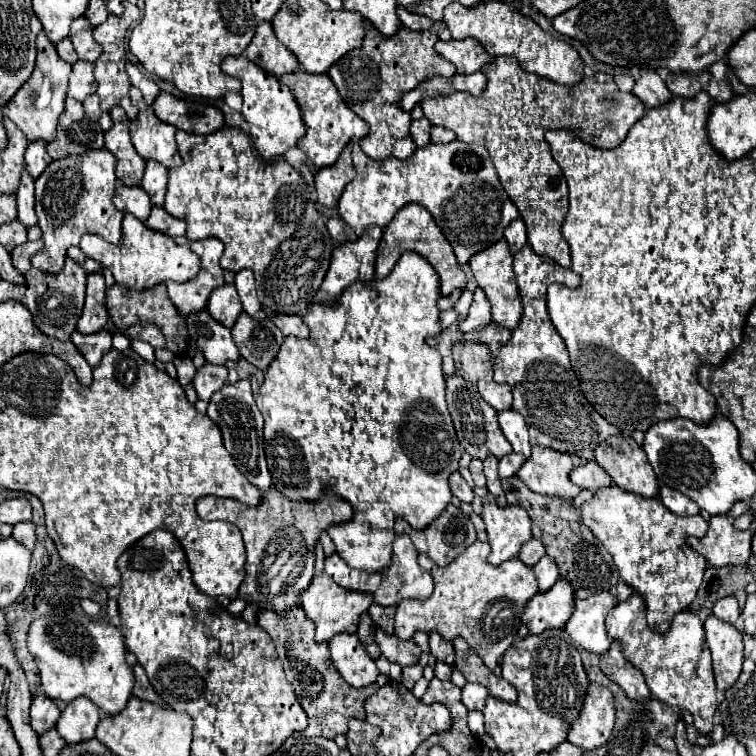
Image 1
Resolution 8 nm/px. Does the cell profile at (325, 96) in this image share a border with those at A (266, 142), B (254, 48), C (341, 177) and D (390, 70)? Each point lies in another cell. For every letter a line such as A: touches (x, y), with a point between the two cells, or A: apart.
A: touches (298, 106)
B: touches (288, 72)
C: touches (338, 157)
D: touches (348, 106)

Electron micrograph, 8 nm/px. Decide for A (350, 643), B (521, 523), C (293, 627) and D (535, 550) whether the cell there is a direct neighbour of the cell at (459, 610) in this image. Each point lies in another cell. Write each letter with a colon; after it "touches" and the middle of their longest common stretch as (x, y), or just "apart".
A: apart
B: touches (499, 563)
C: apart
D: touches (524, 561)

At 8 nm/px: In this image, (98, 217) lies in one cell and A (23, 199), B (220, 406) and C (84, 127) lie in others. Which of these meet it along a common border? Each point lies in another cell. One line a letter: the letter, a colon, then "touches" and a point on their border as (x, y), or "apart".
A: touches (33, 202)
B: apart
C: touches (77, 153)

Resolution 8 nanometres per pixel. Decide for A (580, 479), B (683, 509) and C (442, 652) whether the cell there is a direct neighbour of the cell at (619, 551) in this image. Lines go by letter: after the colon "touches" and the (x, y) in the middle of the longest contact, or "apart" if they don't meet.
A: touches (605, 486)
B: touches (672, 511)
C: apart

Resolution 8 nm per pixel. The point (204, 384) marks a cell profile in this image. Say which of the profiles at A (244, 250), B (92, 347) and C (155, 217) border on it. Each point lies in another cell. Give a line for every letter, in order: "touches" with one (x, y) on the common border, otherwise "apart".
A: apart
B: apart
C: apart

